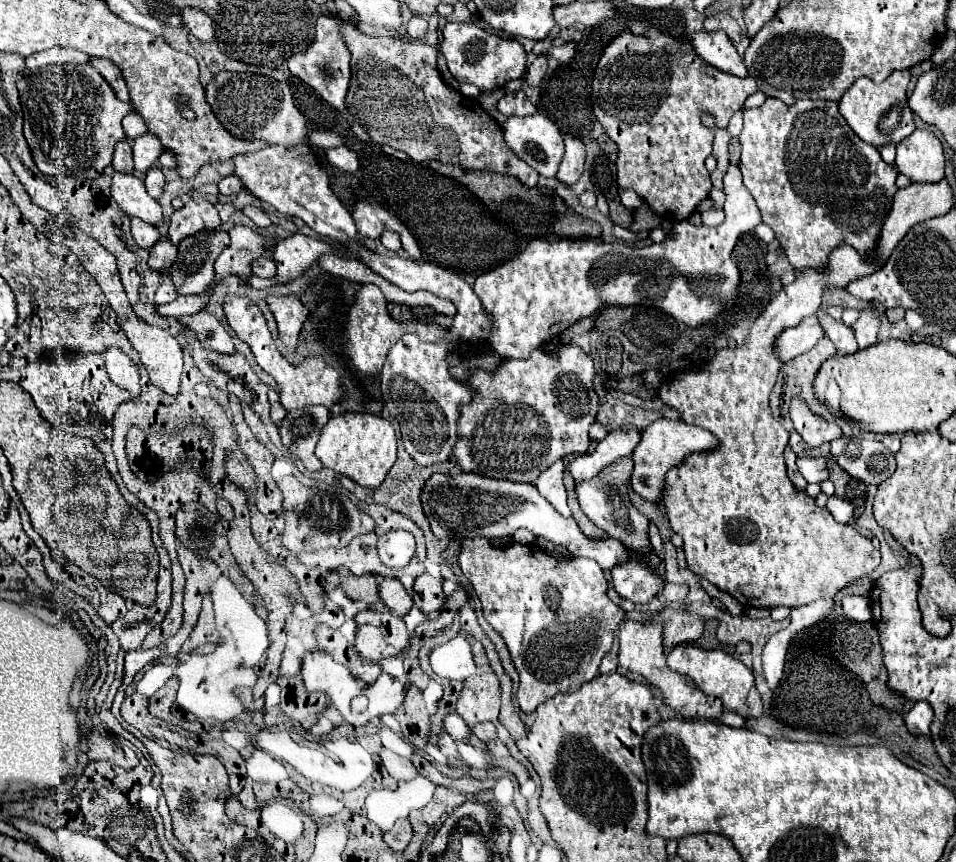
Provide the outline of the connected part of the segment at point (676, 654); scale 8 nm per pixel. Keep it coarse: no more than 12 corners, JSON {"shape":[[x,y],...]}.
{"shape":[[675,646],[667,666],[747,720],[763,716],[753,672],[723,650]]}

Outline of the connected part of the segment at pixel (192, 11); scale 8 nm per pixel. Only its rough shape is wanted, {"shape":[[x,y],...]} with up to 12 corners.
{"shape":[[183,8],[183,24],[203,42],[215,36],[213,20],[199,8]]}

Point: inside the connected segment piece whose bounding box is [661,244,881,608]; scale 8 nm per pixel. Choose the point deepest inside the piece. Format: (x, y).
(747, 529)

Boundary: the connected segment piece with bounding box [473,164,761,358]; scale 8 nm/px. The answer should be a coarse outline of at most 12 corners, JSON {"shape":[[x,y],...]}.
{"shape":[[739,166],[725,222],[645,248],[531,240],[481,274],[489,344],[527,358],[607,304],[687,326],[737,300],[761,222]]}

